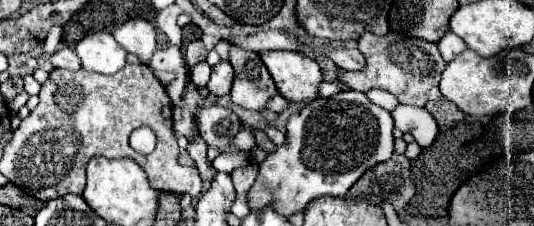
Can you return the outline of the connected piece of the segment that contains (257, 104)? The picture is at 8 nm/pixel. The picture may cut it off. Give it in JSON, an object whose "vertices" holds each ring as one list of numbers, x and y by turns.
{"vertices":[[232,44,230,64,236,72,230,92,232,102,246,110,264,110,268,106,268,100,276,94,276,84,270,78,268,68,262,64,260,54]]}

